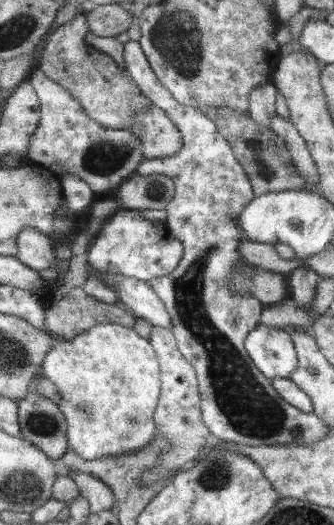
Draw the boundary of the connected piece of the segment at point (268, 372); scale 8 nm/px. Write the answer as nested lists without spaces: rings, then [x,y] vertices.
[[[260,324],[246,334],[244,345],[254,365],[268,380],[276,377],[289,378],[294,368],[298,365],[297,353],[292,343],[292,337],[283,328],[270,327]]]

